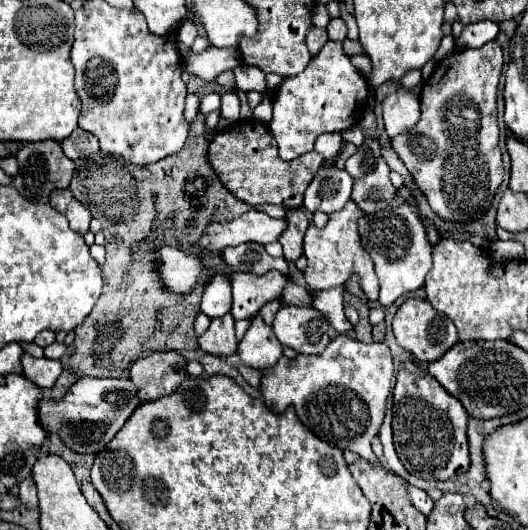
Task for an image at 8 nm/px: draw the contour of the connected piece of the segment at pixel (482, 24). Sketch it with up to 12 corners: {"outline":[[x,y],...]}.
{"outline":[[493,21],[467,25],[457,49],[479,49],[495,41],[499,25]]}

